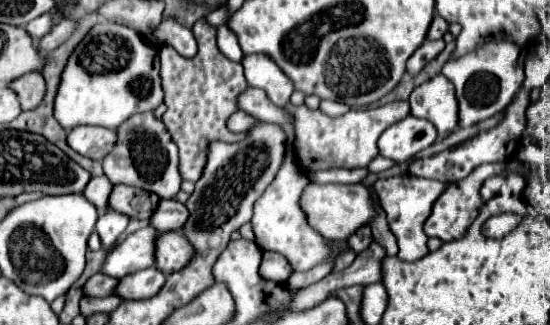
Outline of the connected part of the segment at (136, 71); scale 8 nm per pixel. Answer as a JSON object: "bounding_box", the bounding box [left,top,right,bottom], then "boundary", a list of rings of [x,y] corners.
{"bounding_box":[54,23,164,131],"boundary":[[[98,23],[68,57],[54,99],[56,121],[66,131],[78,125],[116,129],[134,113],[154,111],[162,103],[164,93],[158,73],[158,51],[136,31],[116,23]]]}

